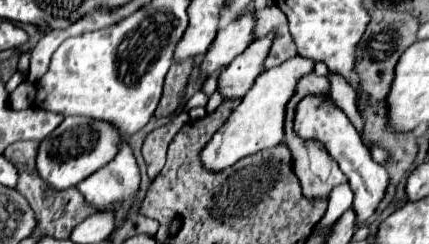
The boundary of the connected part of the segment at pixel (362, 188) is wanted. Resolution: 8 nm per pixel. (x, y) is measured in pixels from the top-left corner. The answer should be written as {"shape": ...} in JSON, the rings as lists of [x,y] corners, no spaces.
{"shape":[[[307,97],[297,105],[295,131],[305,139],[315,137],[317,141],[321,141],[327,147],[329,155],[339,163],[341,171],[347,175],[349,185],[355,193],[355,201],[353,201],[353,211],[357,215],[355,225],[365,223],[375,213],[381,199],[385,197],[385,191],[387,191],[387,185],[389,185],[389,175],[381,165],[377,165],[371,159],[367,147],[361,143],[355,127],[345,117],[345,113],[331,99],[321,97],[321,101],[319,101],[319,97]]]}

